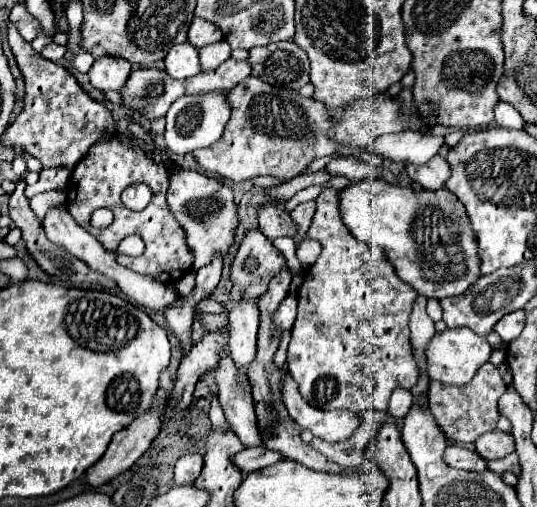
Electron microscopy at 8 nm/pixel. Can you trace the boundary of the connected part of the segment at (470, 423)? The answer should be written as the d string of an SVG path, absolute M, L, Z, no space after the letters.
M485 363L479 367L475 377L465 387L451 387L439 381L431 381L429 385L429 407L435 419L439 421L443 433L447 439L453 439L455 443L473 443L479 435L493 431L499 419L497 411L497 399L503 395L507 385L503 383L497 367L493 363Z

